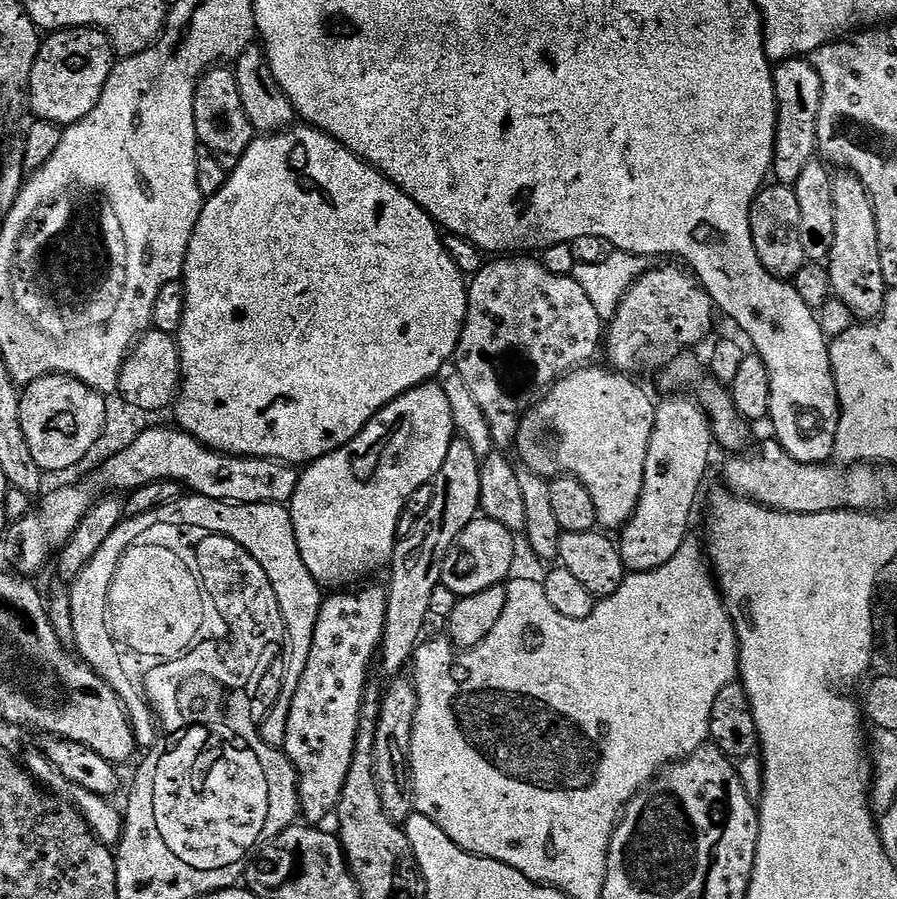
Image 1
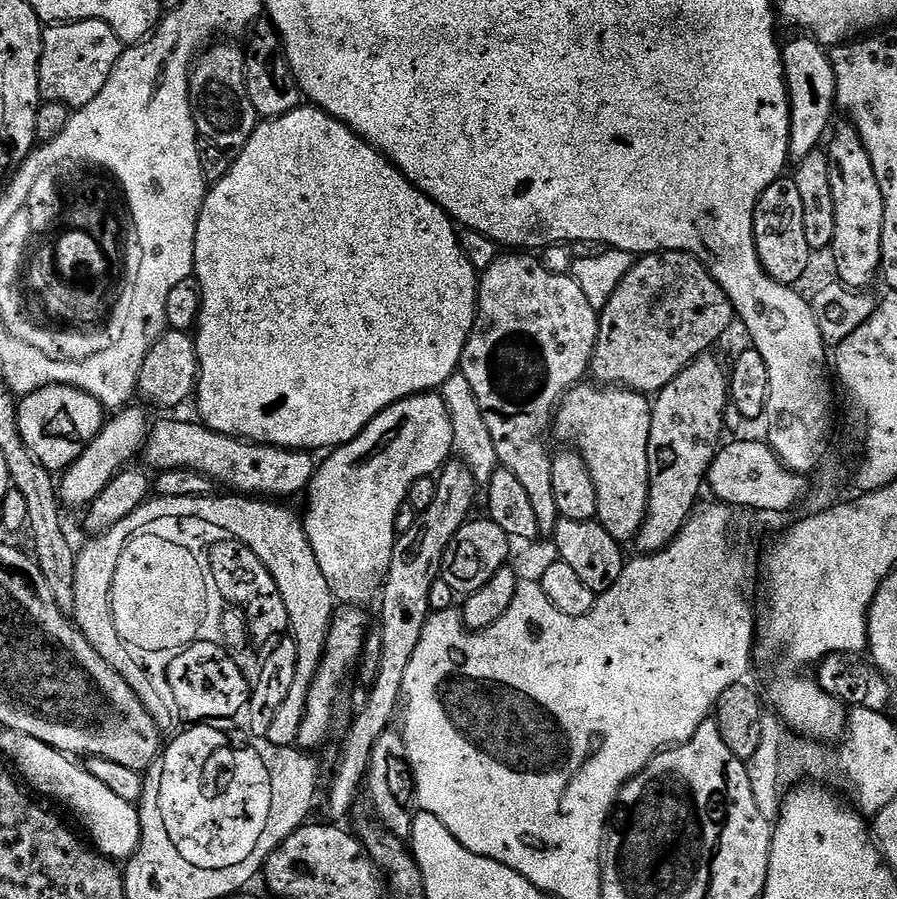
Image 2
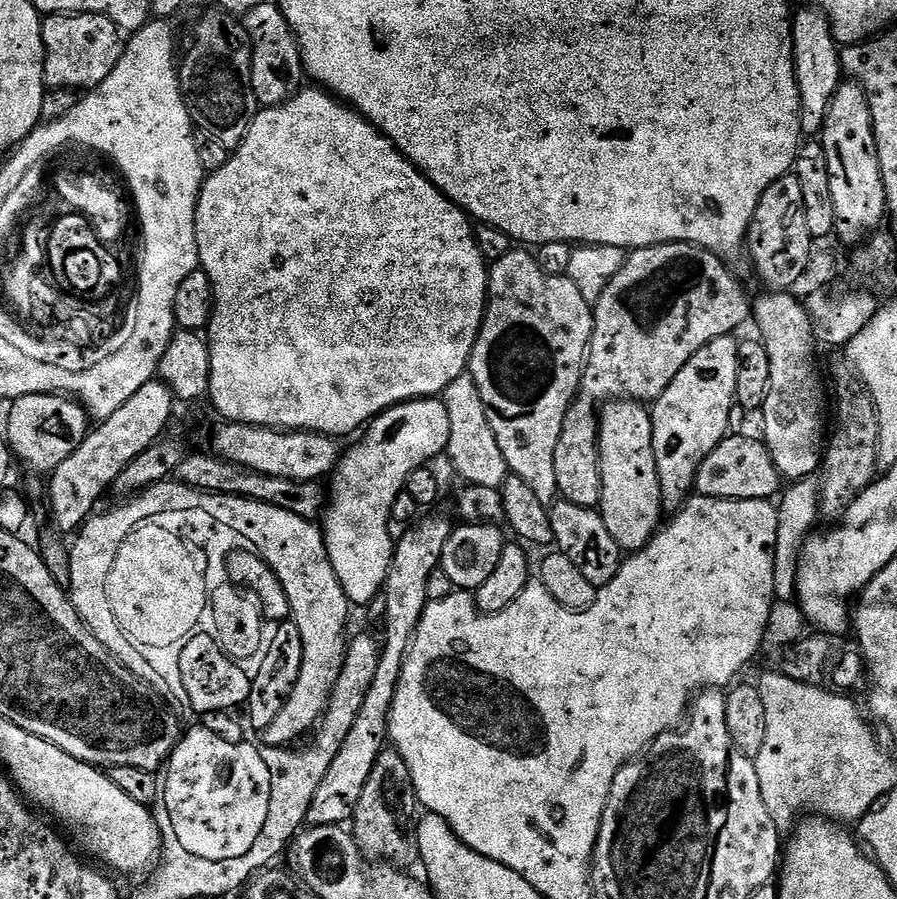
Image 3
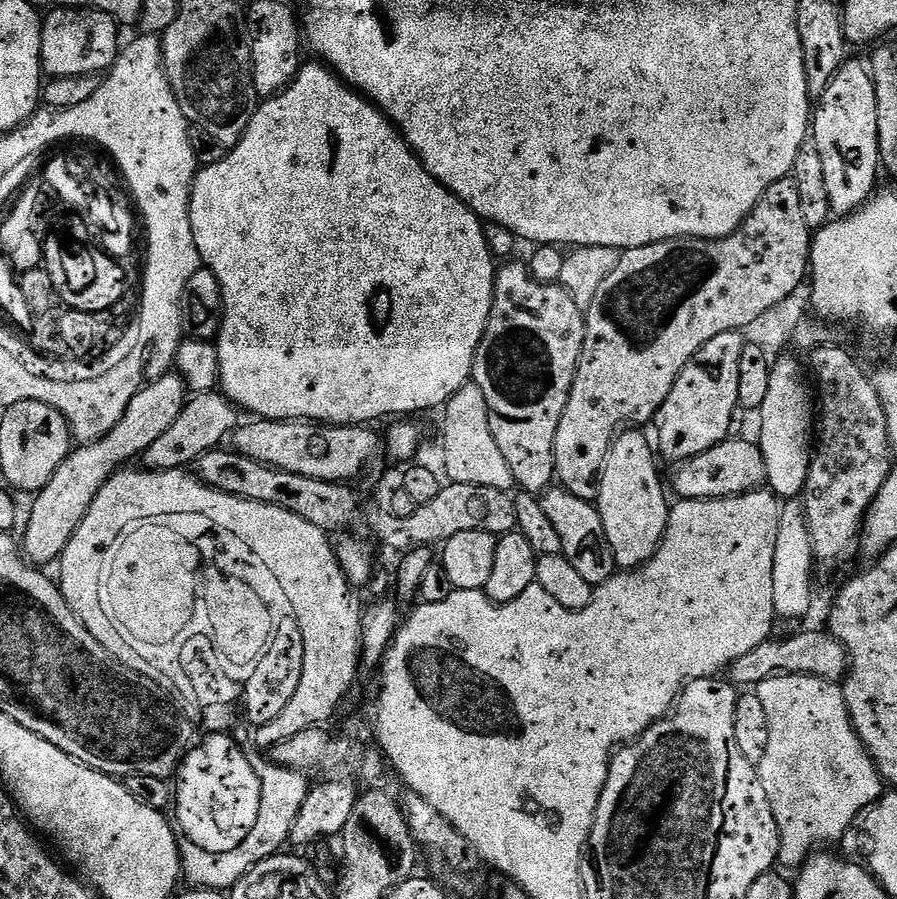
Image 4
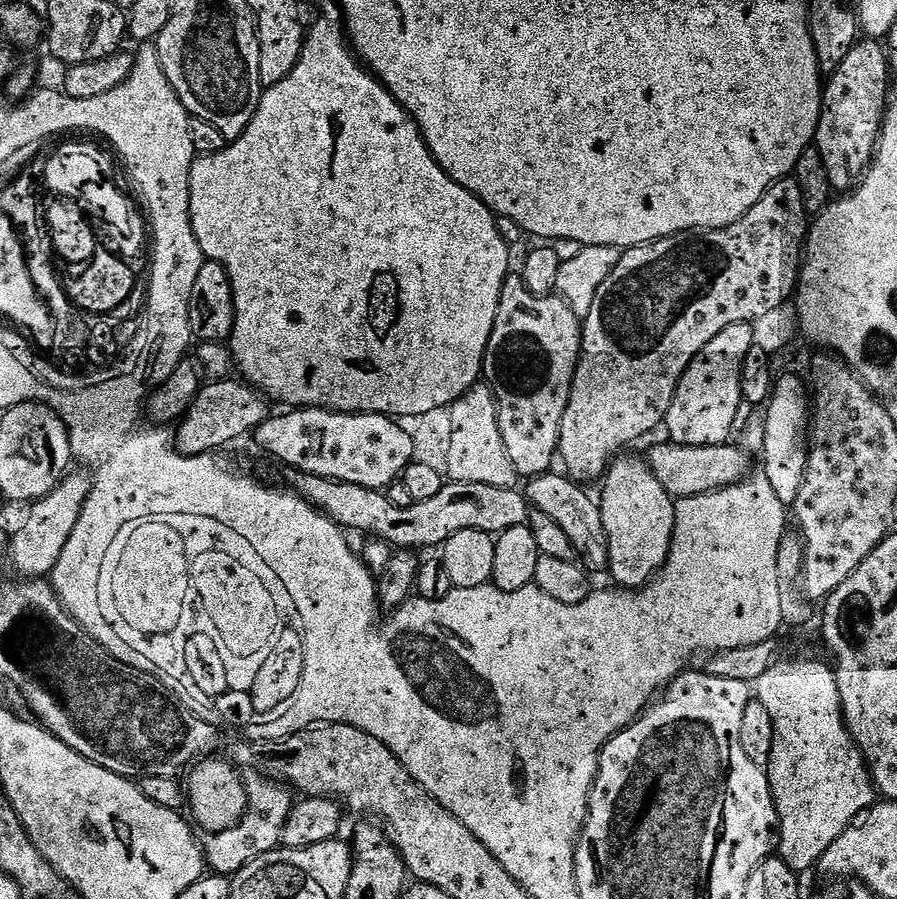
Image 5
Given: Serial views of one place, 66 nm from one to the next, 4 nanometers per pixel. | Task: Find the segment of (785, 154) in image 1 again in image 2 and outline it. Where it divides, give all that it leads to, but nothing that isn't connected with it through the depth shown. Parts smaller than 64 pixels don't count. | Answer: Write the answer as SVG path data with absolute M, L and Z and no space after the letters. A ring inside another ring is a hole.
M800 34L797 37L797 40L792 40L789 44L785 43L782 48L784 81L788 87L790 106L788 154L796 162L821 147L822 141L830 132L828 123L832 120L832 112L837 111L836 79L832 60L825 45L819 44L807 34Z

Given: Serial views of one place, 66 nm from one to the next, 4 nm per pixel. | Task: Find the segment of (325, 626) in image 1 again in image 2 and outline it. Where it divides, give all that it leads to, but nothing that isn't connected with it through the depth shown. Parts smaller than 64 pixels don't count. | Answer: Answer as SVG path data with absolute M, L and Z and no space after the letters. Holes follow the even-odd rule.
M344 606L332 617L324 657L320 660L318 670L314 674L314 682L308 691L308 707L304 710L302 726L298 726L296 744L301 749L320 748L332 736L332 727L336 724L336 707L344 696L348 675L353 675L354 666L359 664L363 653L365 631L370 624L370 620L364 617L364 612L365 609L360 606Z

